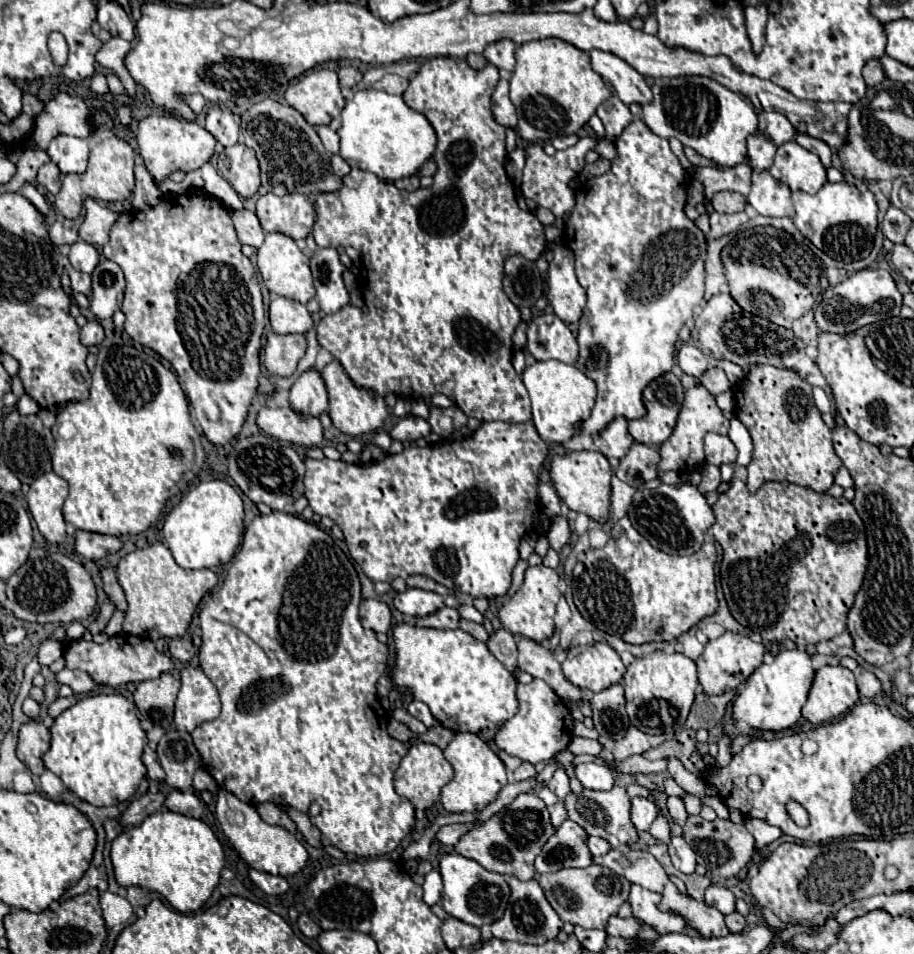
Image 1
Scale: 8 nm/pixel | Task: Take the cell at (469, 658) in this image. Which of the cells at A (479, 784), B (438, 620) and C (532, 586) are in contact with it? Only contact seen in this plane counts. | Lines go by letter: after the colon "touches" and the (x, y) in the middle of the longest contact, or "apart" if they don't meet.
A: touches (466, 731)
B: touches (437, 628)
C: apart

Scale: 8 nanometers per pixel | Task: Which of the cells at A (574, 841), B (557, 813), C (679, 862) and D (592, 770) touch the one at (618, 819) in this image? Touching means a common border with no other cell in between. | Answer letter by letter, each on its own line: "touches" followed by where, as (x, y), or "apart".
A: touches (580, 825)
B: touches (565, 809)
C: apart
D: touches (600, 790)

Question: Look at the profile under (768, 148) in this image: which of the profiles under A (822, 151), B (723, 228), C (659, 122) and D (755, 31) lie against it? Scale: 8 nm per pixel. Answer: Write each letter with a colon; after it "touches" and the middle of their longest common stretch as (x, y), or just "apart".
A: apart
B: apart
C: touches (746, 146)
D: apart

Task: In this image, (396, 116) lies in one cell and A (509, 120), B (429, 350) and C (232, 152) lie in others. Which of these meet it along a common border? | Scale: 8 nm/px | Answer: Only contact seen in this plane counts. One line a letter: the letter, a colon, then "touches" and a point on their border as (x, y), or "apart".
A: apart
B: touches (428, 123)
C: apart

